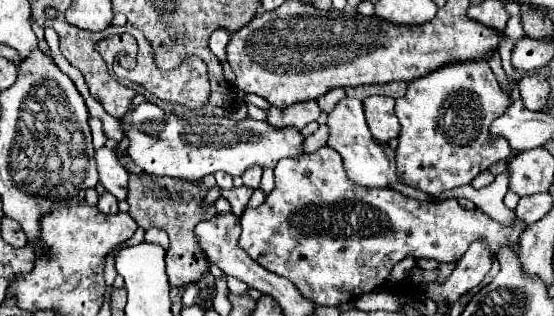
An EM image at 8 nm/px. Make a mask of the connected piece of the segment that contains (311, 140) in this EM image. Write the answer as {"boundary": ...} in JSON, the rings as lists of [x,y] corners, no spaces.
{"boundary":[[[322,124],[312,136],[308,136],[306,152],[314,152],[316,148],[322,148],[322,146],[328,146],[328,126],[326,124]]]}

